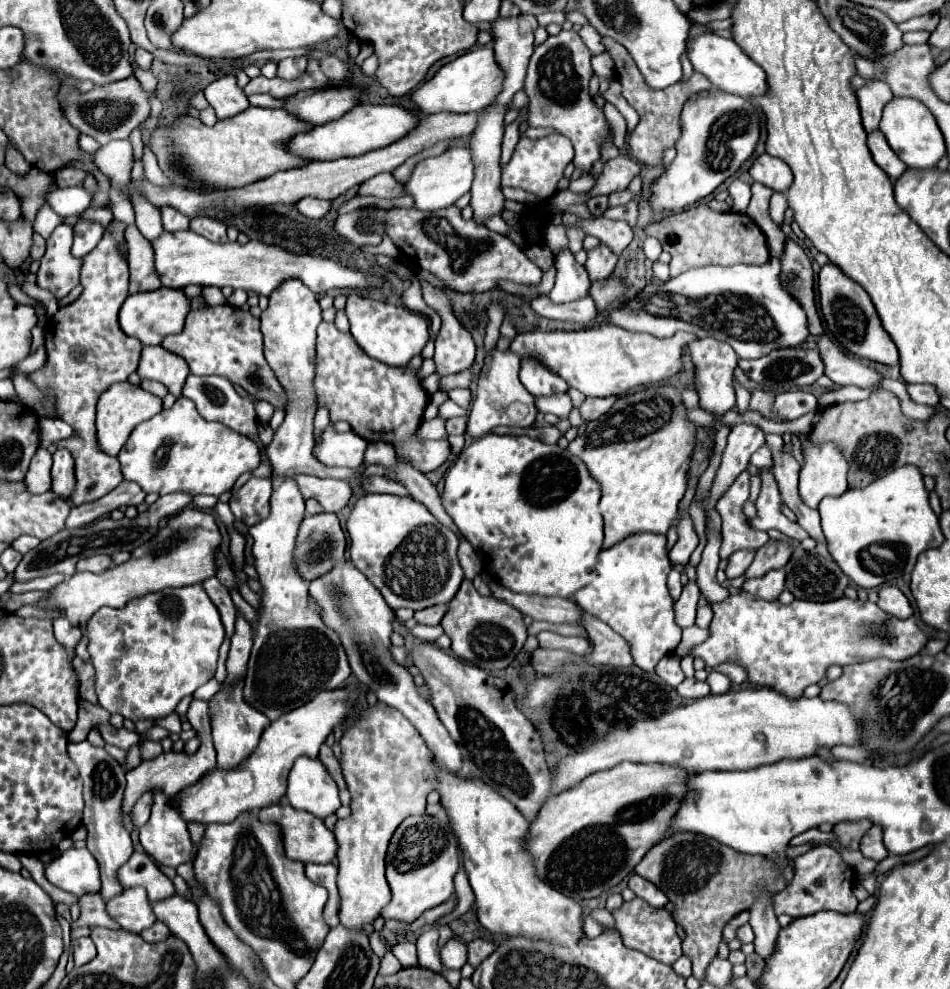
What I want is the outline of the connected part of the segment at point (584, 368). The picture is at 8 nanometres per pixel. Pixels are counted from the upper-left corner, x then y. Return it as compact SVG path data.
M607 324L607 326L593 326L579 332L563 332L563 330L539 332L537 330L537 332L517 334L517 338L509 346L509 352L521 358L537 358L541 364L545 364L545 368L561 376L571 388L577 388L585 396L621 396L635 386L653 384L677 374L681 370L681 352L691 340L695 340L695 336L689 336L689 332L677 332L669 338L657 338L643 332L627 332L625 328Z

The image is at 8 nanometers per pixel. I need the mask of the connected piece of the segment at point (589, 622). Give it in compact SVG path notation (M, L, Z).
M585 612L583 626L593 640L593 654L589 662L593 664L609 664L609 666L631 666L631 646L623 636L619 636L615 630L611 630L605 622L601 622L595 616L589 616Z

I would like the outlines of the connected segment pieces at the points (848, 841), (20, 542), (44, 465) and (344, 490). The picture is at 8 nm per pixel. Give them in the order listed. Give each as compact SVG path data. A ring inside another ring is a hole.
M857 820L857 822L839 822L833 832L837 834L837 840L851 850L859 850L859 840L863 834L871 828L871 820Z
M19 536L11 546L13 546L17 552L27 554L27 552L29 552L31 548L35 548L39 542L41 542L41 540L39 540L39 538L35 538L35 536Z
M37 448L25 476L25 484L31 494L43 494L51 490L51 454L45 448Z
M297 476L299 490L305 498L315 498L325 508L325 512L341 512L353 492L347 482L341 480L321 480L317 476Z

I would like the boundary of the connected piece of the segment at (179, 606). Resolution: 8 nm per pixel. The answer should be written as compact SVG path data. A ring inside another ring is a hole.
M201 584L183 588L165 588L163 592L151 592L139 600L131 600L123 608L101 608L87 622L87 650L95 666L95 684L99 704L111 714L119 712L129 720L163 718L175 710L183 696L193 694L199 686L215 676L217 652L225 638L219 610L207 596Z

